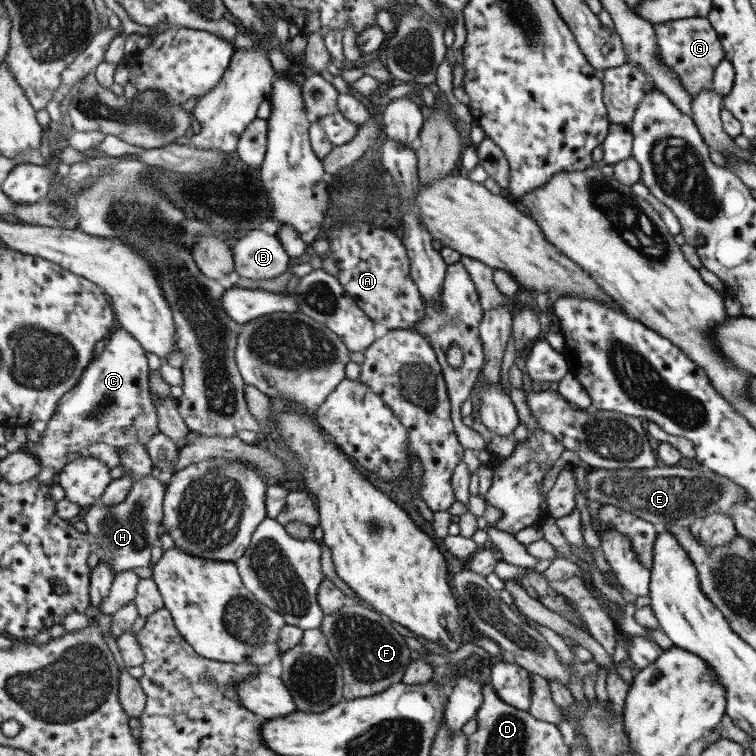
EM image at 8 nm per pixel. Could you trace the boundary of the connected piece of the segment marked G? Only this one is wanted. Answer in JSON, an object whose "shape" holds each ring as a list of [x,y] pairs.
{"shape":[[[683,17],[657,23],[654,26],[659,40],[659,57],[664,66],[676,72],[683,89],[694,98],[700,90],[711,90],[713,68],[724,60],[721,39],[706,17]]]}

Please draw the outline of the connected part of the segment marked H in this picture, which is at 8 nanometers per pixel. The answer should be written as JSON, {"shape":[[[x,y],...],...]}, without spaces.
{"shape":[[[147,475],[147,477],[141,478],[135,477],[135,485],[133,485],[130,495],[127,496],[123,503],[113,507],[103,507],[102,503],[98,503],[95,505],[99,506],[93,506],[87,512],[88,533],[95,539],[95,547],[99,548],[99,561],[107,562],[108,566],[112,566],[116,574],[137,568],[137,566],[151,569],[151,564],[153,564],[151,550],[153,550],[153,545],[158,544],[159,536],[163,530],[164,498],[167,493],[167,487],[168,485],[163,484],[154,475]]]}

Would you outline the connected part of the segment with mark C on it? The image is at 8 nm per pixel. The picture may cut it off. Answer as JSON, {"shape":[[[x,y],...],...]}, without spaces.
{"shape":[[[117,327],[107,337],[104,349],[86,368],[78,386],[59,400],[57,413],[46,424],[46,429],[40,433],[41,440],[38,442],[26,440],[20,449],[35,453],[41,459],[41,467],[52,469],[56,478],[69,463],[69,458],[67,458],[69,452],[81,453],[90,450],[93,443],[103,442],[117,449],[131,444],[147,444],[153,435],[161,431],[159,430],[159,414],[151,398],[151,391],[149,391],[150,370],[146,348],[143,348],[143,345],[127,332],[127,329]]]}

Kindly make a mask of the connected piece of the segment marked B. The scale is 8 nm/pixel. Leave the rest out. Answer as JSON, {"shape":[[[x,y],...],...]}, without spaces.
{"shape":[[[255,229],[243,235],[232,248],[235,270],[252,279],[277,278],[291,258],[273,229]]]}

